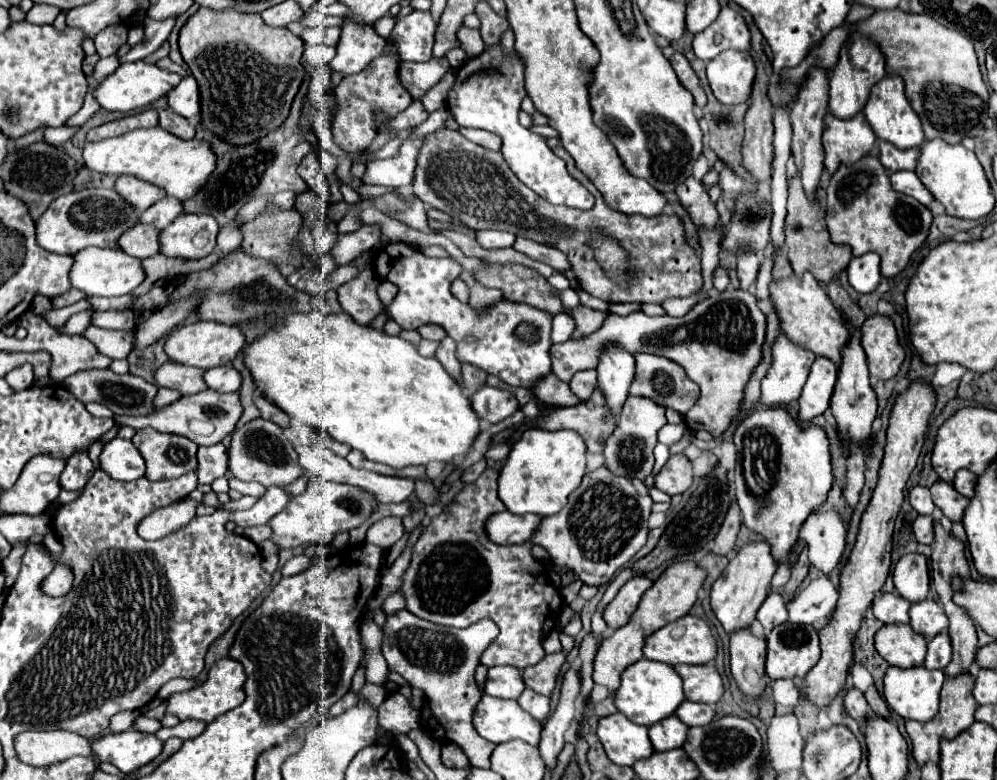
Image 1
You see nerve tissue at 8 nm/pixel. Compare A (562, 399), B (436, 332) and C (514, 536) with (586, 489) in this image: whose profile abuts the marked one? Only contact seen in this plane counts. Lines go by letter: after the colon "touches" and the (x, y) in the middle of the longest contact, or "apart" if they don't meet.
A: apart
B: apart
C: touches (537, 529)

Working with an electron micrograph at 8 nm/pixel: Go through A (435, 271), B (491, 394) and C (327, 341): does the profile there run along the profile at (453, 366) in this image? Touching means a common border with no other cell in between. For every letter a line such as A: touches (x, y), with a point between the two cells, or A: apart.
A: touches (456, 348)
B: apart
C: touches (447, 371)

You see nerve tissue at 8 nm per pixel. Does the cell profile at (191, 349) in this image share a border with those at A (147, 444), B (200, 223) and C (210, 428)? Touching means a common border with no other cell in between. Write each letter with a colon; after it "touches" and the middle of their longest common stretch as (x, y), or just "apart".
A: apart
B: apart
C: apart

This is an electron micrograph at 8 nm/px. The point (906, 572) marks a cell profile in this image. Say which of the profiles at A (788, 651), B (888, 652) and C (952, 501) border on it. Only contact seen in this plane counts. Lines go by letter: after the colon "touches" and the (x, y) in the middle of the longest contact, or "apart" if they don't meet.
A: apart
B: apart
C: apart

